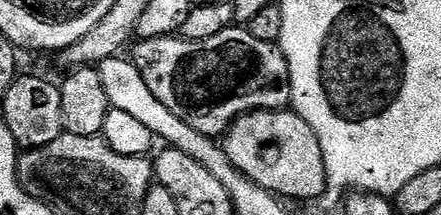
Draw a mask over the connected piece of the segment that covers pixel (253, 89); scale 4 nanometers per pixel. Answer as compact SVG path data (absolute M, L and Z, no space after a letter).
M241 25L223 29L223 33L215 33L215 37L207 37L203 41L177 35L141 39L132 51L132 63L138 67L139 73L143 75L155 97L201 134L224 136L229 126L241 115L252 111L284 111L293 102L291 73L287 57L281 52L280 46L251 37L251 33Z

